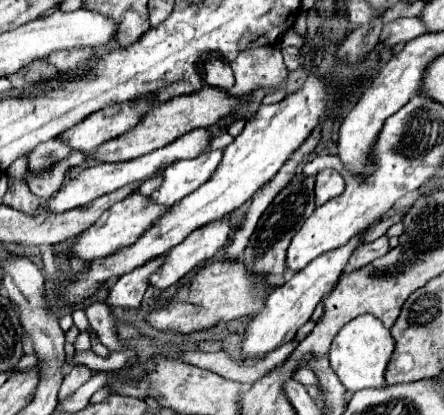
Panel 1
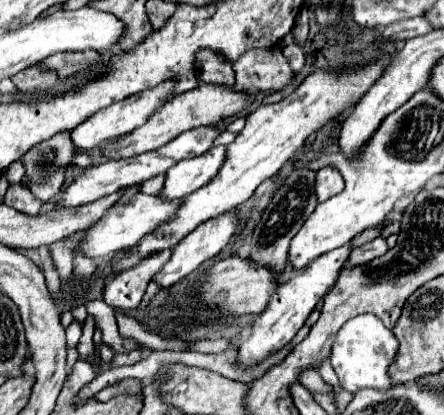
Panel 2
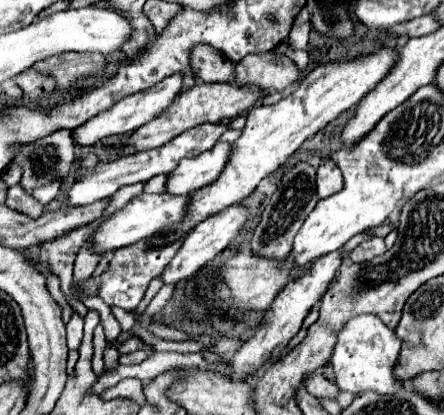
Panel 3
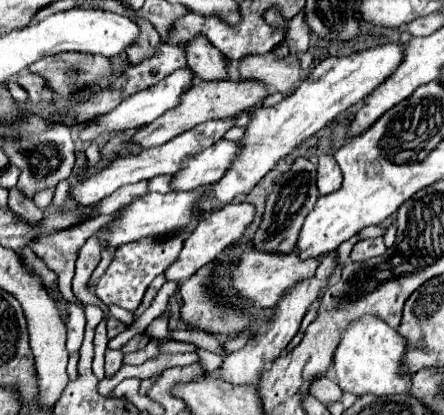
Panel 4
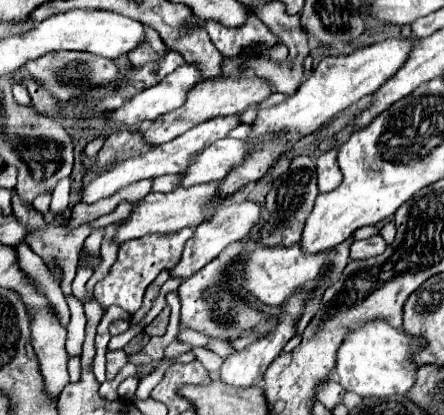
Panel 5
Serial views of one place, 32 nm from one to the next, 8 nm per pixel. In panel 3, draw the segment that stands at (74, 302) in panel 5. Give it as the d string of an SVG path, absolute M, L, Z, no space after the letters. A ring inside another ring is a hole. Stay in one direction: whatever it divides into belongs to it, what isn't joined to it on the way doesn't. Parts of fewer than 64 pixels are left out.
M72 314L72 320L68 322L66 326L66 332L68 332L68 348L70 350L76 350L80 346L80 340L82 340L82 318L78 314Z

